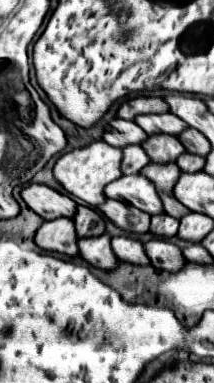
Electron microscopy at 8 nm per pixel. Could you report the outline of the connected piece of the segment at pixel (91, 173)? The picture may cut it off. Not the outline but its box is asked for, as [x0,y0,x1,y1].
[53,140,123,206]

